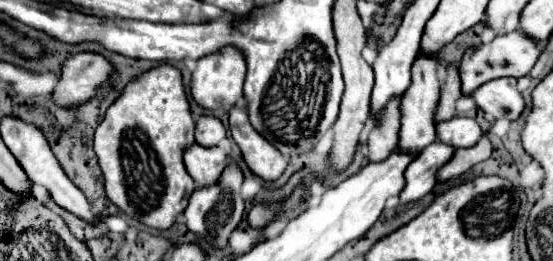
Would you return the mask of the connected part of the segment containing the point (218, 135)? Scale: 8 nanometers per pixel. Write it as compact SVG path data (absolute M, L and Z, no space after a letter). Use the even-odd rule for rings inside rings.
M159 64L147 72L135 76L121 90L119 98L107 108L103 122L95 130L95 152L99 156L99 166L105 174L105 192L111 202L115 202L125 214L141 220L151 228L165 230L169 228L177 214L185 210L187 200L193 192L193 180L183 164L183 150L197 140L203 146L217 146L225 138L225 126L215 116L199 116L197 124L193 122L189 96L183 86L183 74L171 64Z

